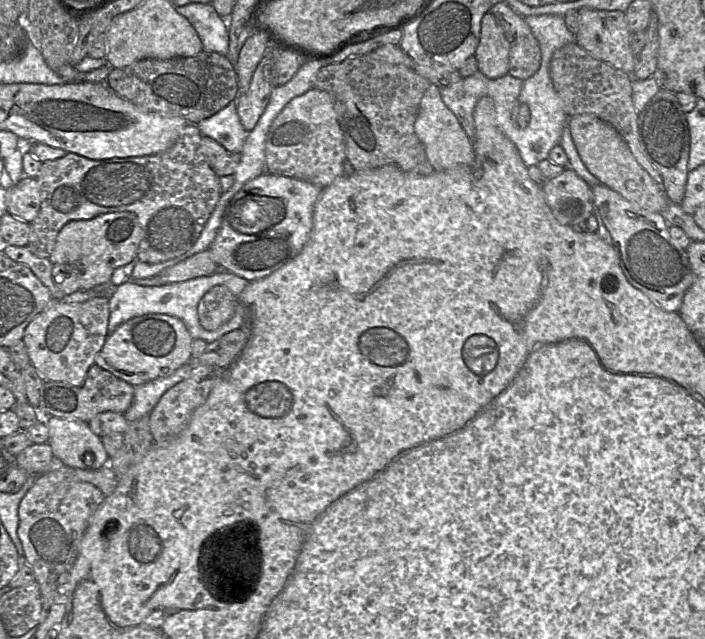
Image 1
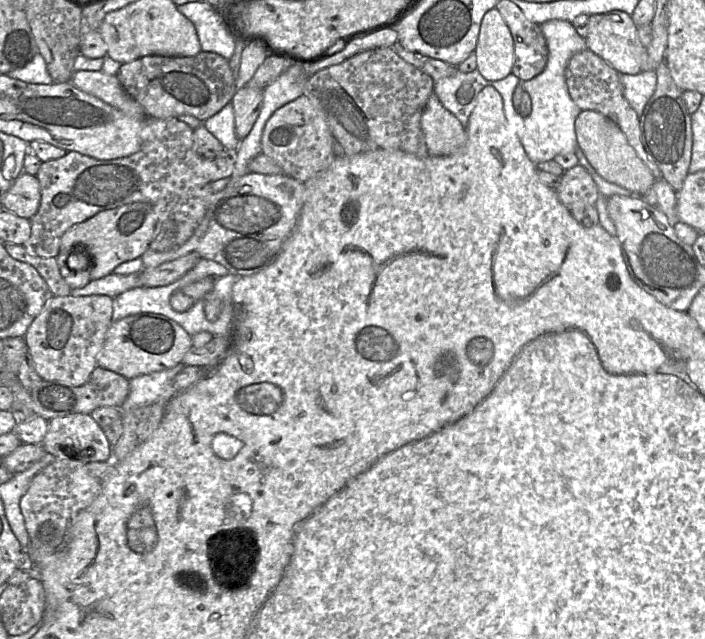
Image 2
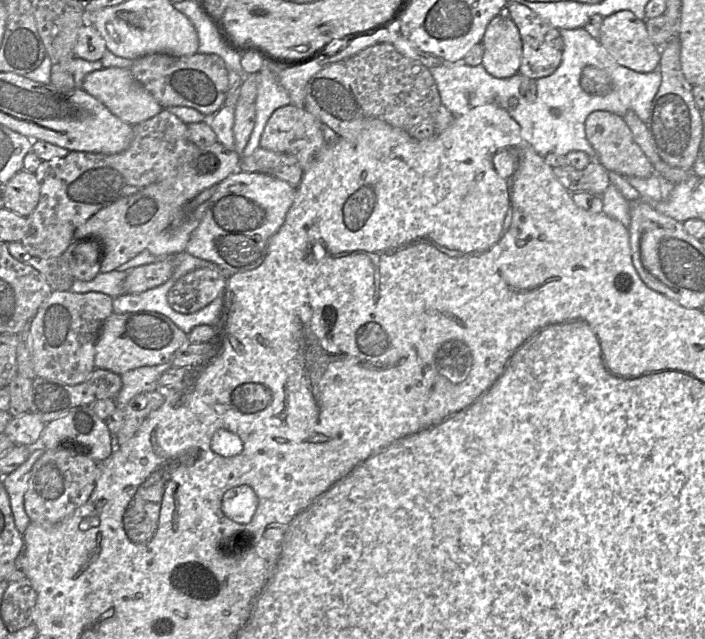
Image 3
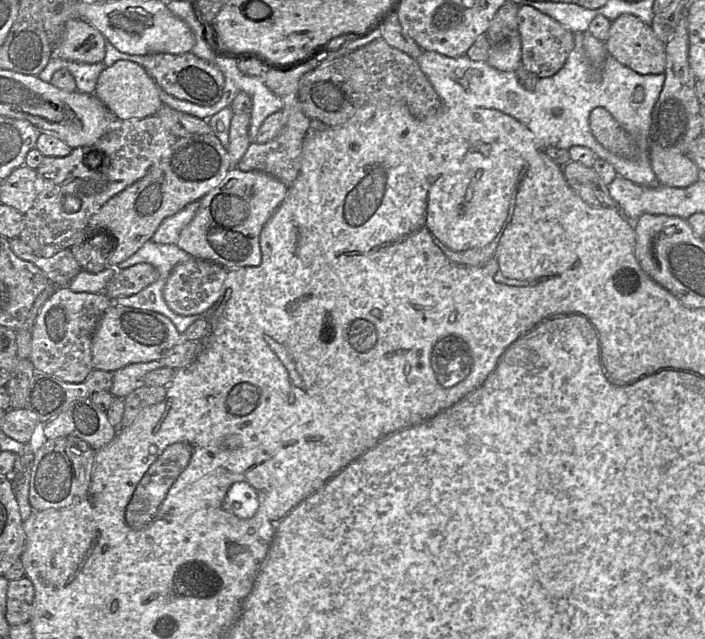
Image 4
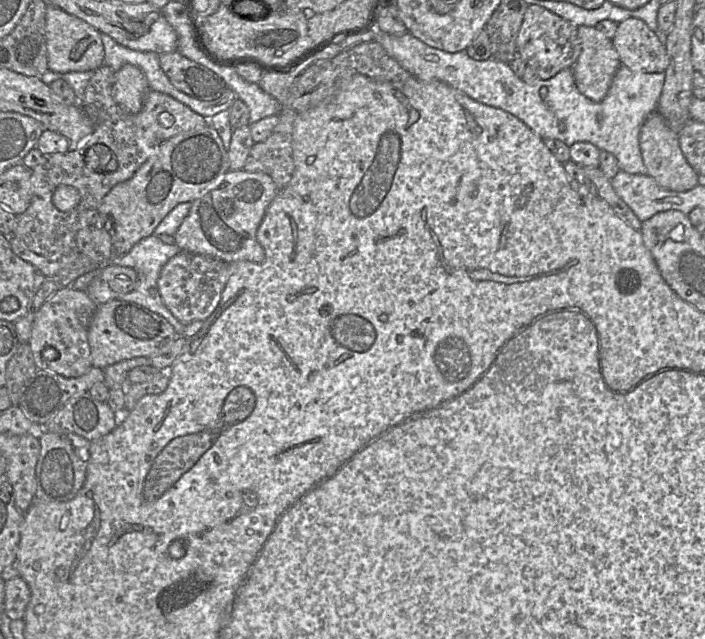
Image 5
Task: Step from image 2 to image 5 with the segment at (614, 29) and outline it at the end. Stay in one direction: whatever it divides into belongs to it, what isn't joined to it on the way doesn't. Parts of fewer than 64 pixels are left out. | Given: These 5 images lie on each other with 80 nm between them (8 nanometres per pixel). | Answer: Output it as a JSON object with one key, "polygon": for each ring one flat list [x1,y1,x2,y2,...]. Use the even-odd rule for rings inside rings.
{"polygon":[[630,17,617,24,611,42,621,66,635,72,659,73,668,66,666,37,652,31,643,20]]}

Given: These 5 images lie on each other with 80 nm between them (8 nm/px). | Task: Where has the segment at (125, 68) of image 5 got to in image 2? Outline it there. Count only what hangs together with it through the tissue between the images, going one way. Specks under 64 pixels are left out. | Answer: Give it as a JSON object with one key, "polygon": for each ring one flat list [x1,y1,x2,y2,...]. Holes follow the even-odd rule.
{"polygon":[[80,70,73,72,70,82,129,117,135,119,147,117,141,105,123,89,116,75,109,75,102,71]]}

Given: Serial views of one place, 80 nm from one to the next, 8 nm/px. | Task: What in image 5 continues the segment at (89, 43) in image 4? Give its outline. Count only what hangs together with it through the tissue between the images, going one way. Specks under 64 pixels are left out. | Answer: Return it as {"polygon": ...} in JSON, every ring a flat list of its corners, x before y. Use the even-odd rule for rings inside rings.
{"polygon":[[46,4,45,39,48,69,53,72,94,71,104,64,104,47,100,33,84,20,61,8]]}

